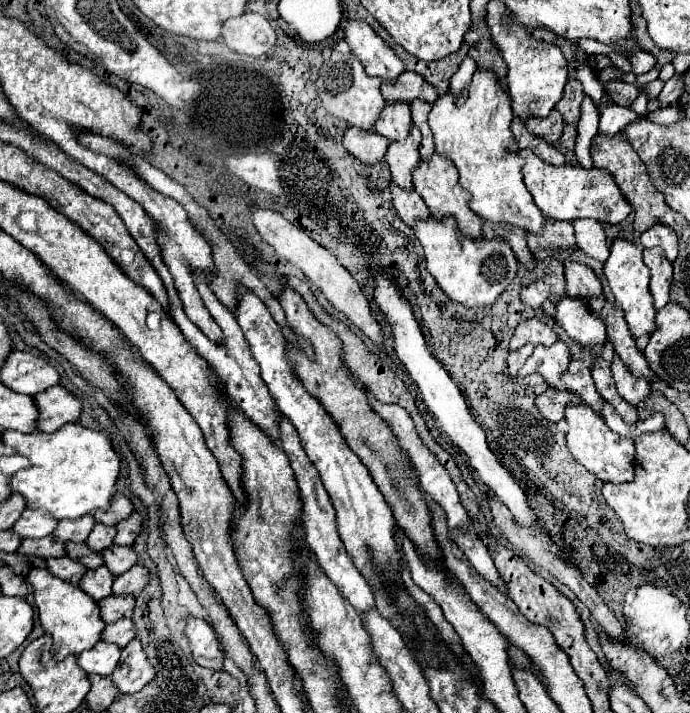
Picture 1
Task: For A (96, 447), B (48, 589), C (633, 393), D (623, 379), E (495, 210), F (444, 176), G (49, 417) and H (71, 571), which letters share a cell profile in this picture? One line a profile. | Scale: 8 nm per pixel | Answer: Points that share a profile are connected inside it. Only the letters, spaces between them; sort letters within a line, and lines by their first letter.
A
B
C D
E
F
G
H

